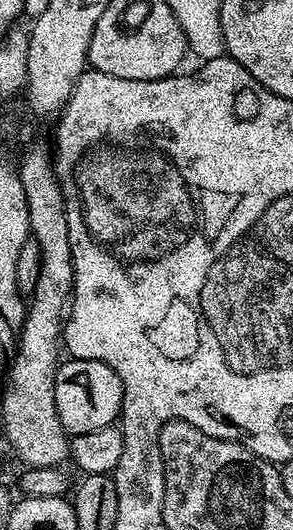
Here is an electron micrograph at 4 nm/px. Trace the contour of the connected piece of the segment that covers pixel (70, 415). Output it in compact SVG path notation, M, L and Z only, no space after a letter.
M65 358L56 370L54 381L54 405L69 436L94 433L94 429L111 427L120 418L120 406L124 390L120 379L102 361Z

